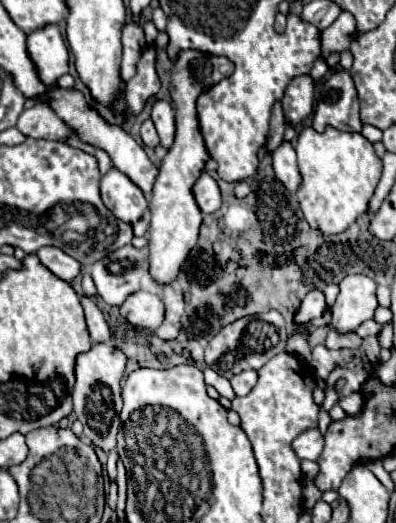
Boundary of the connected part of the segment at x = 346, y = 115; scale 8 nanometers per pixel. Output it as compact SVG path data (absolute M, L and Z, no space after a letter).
M338 69L332 77L322 85L320 101L314 111L312 127L322 133L326 127L334 127L338 131L360 131L362 123L358 117L358 95L352 77Z

